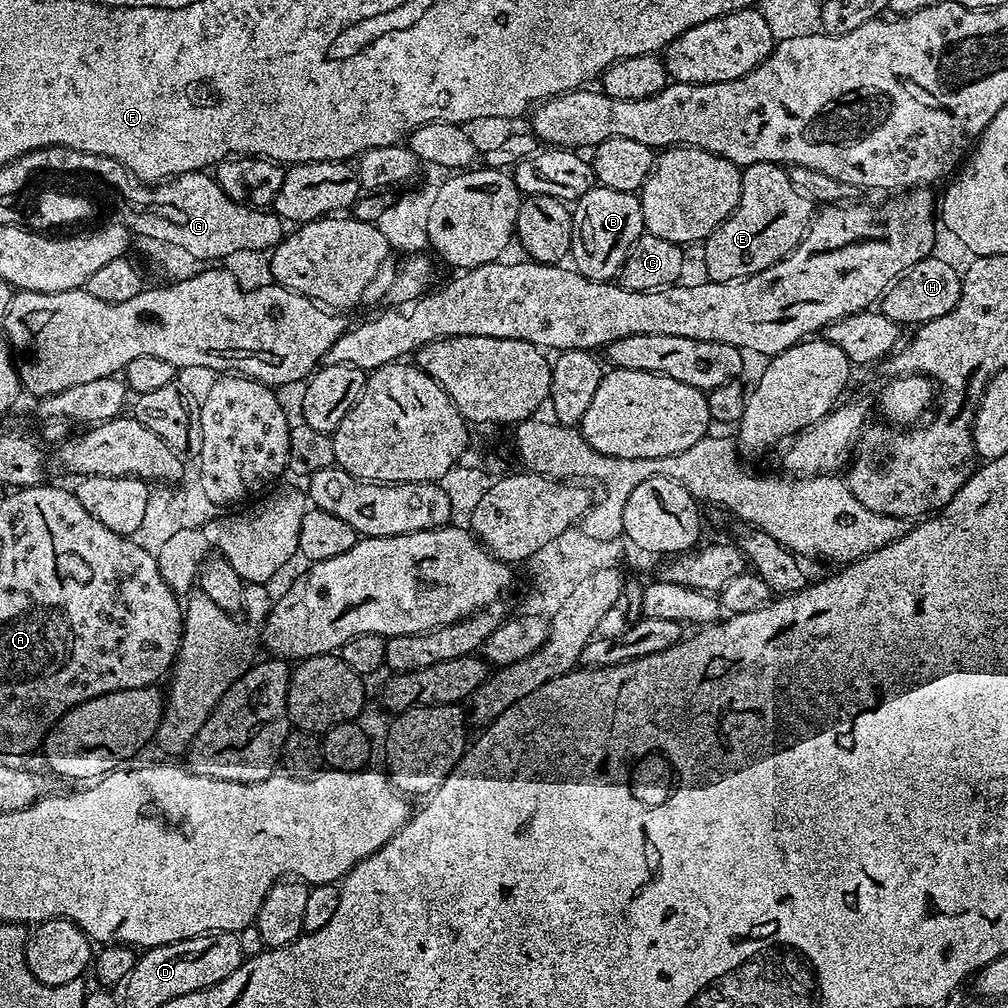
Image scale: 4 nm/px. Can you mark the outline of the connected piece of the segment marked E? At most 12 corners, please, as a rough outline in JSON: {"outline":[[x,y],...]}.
{"outline":[[747,165],[703,241],[707,279],[744,280],[799,246],[813,201]]}

